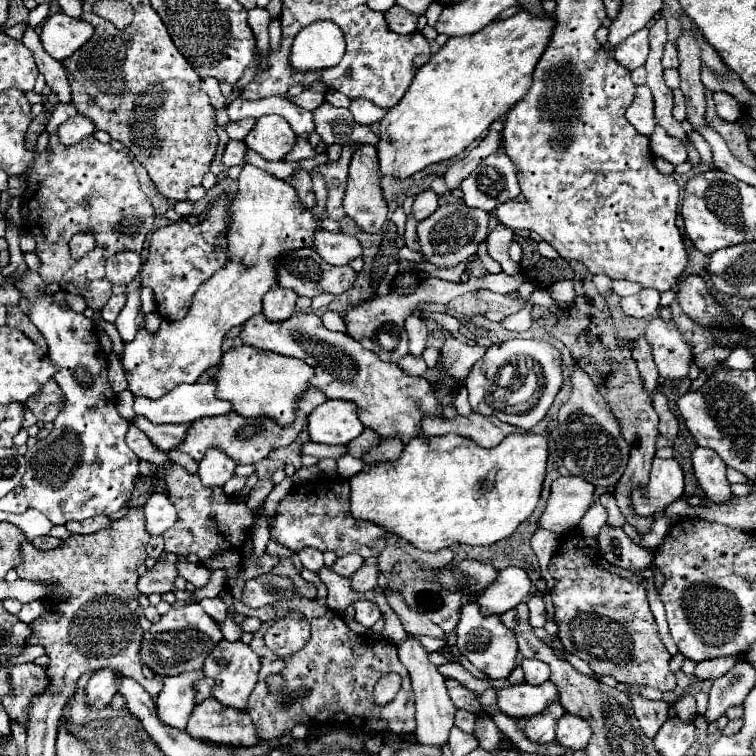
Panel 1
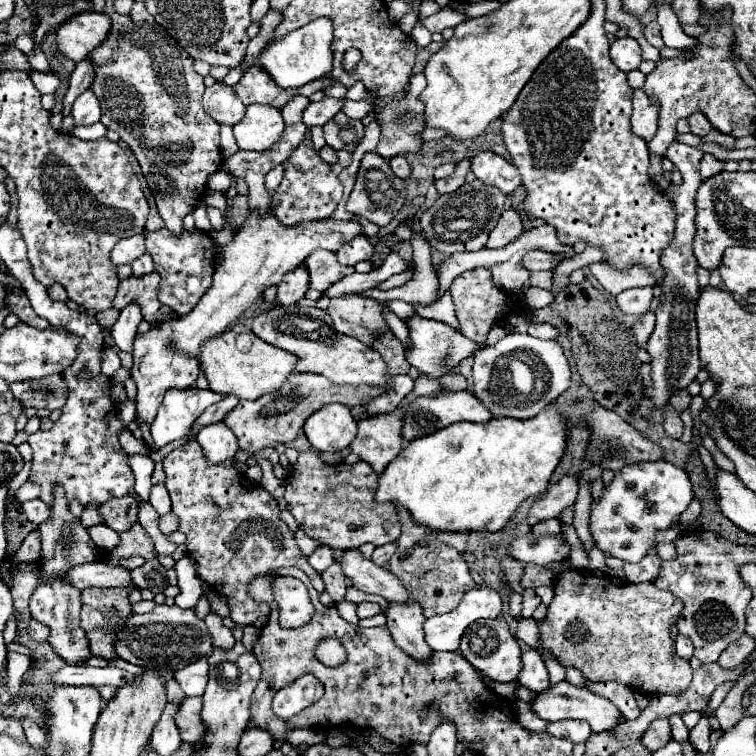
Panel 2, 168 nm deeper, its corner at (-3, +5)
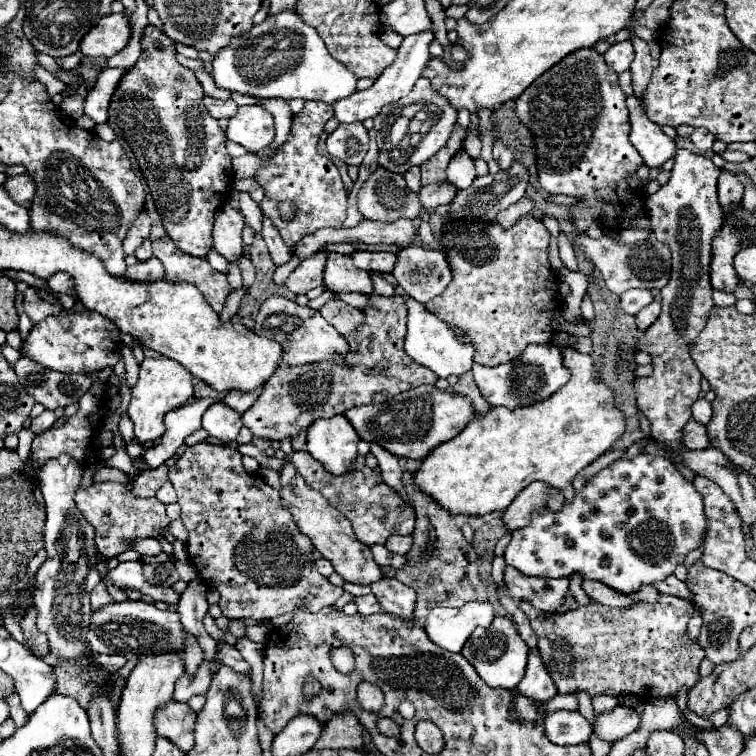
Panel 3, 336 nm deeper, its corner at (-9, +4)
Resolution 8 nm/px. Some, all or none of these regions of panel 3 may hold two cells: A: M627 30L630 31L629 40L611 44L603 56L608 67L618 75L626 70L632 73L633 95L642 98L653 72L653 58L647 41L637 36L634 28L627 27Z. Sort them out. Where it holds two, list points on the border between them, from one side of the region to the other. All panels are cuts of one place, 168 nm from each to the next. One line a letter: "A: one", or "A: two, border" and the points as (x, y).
A: two, border (629, 38), (635, 54), (629, 69)

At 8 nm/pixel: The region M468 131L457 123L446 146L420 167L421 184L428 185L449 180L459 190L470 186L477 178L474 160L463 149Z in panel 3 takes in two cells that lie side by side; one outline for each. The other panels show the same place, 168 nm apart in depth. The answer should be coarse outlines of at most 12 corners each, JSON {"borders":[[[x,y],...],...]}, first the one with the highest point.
{"borders":[[[457,123],[446,146],[419,166],[421,184],[447,180],[446,167],[468,131]],[[461,149],[446,167],[447,180],[463,190],[477,178],[474,160]]]}

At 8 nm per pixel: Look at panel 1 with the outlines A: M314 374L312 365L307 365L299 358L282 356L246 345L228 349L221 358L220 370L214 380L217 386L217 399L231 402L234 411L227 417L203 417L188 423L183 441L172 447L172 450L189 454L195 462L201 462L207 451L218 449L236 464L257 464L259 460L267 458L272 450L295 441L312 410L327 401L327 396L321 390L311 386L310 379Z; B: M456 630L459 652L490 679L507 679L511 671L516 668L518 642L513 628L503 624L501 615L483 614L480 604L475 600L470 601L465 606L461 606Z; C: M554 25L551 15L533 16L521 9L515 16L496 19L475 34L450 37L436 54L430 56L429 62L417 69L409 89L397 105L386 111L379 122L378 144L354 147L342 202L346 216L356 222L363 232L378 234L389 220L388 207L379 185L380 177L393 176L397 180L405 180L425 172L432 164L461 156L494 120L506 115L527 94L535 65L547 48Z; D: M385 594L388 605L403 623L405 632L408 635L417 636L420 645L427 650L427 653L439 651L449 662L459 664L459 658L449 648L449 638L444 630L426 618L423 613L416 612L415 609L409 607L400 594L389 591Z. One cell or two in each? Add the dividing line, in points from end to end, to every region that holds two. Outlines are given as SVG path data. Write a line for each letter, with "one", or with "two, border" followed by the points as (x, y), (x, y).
A: two, border (311, 386), (301, 396), (294, 422), (285, 427), (268, 417), (245, 417), (234, 411)
B: one
C: two, border (376, 145), (378, 170), (382, 175)
D: two, border (418, 637), (426, 635), (439, 638), (443, 642), (440, 651)

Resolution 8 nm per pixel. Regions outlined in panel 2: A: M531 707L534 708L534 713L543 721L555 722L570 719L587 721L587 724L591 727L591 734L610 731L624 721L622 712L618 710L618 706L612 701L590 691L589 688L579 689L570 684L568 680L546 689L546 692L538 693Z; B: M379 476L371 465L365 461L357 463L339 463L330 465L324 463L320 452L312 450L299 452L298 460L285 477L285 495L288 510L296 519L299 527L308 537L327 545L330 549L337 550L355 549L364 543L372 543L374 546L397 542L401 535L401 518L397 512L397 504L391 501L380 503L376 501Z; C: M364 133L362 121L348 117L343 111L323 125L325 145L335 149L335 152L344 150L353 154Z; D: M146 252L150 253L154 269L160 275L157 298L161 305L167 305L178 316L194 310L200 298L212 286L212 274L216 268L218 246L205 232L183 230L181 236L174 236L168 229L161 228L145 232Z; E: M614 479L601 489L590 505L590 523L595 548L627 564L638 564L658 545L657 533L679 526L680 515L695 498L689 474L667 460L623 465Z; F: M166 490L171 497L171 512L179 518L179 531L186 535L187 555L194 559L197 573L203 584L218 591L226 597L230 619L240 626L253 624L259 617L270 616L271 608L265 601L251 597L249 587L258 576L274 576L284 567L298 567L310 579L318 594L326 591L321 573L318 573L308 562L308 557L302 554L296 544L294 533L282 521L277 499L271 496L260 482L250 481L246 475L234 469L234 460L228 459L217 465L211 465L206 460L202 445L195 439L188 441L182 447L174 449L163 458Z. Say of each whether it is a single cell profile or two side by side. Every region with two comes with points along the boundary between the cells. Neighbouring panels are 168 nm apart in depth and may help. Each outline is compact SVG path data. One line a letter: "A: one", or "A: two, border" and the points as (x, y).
A: one
B: one
C: one
D: one
E: one
F: one

